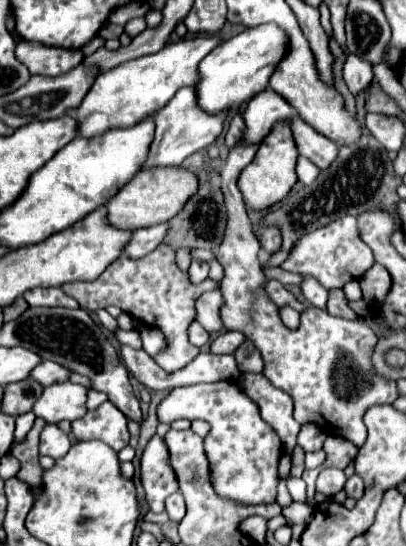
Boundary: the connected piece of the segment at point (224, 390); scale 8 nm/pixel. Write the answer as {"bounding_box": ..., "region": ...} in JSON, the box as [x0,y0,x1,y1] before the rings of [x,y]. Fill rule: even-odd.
{"bounding_box":[158,382,282,504],"region":[[[232,382],[194,384],[172,390],[158,404],[158,422],[172,424],[174,420],[206,420],[212,428],[206,436],[206,456],[212,470],[212,486],[224,496],[242,504],[266,504],[276,498],[278,460],[282,456],[282,442],[276,432],[260,418],[258,406]]]}

